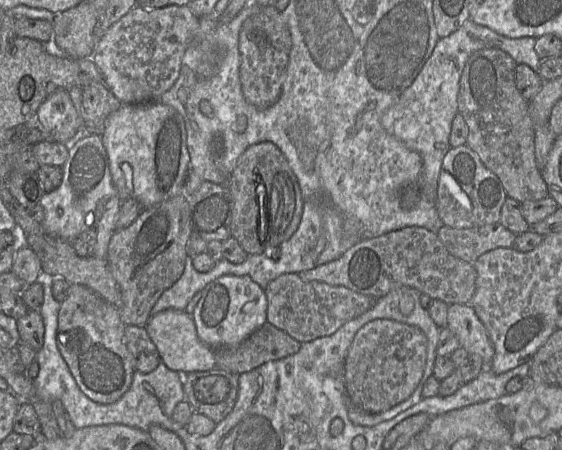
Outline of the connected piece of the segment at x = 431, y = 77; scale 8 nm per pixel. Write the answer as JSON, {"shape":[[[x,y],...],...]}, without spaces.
{"shape":[[[466,20],[458,30],[448,37],[438,39],[431,56],[412,84],[401,94],[398,101],[383,114],[381,119],[382,126],[408,149],[420,155],[422,160],[422,181],[424,184],[433,186],[433,199],[435,201],[442,162],[446,153],[451,148],[451,126],[453,118],[458,113],[457,96],[459,92],[459,81],[468,58],[478,50],[497,48],[509,54],[517,64],[526,64],[538,73],[542,60],[540,60],[535,52],[535,42],[536,38],[534,37],[507,38],[487,27],[478,25],[471,20]]]}

